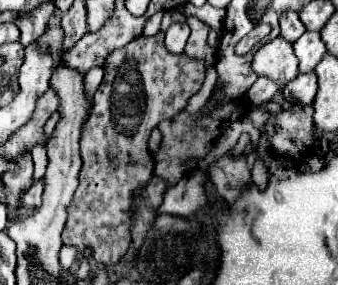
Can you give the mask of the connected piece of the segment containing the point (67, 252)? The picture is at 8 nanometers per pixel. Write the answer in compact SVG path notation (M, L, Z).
M62 246L62 250L60 250L60 264L62 264L62 268L70 268L74 262L76 262L74 246Z

